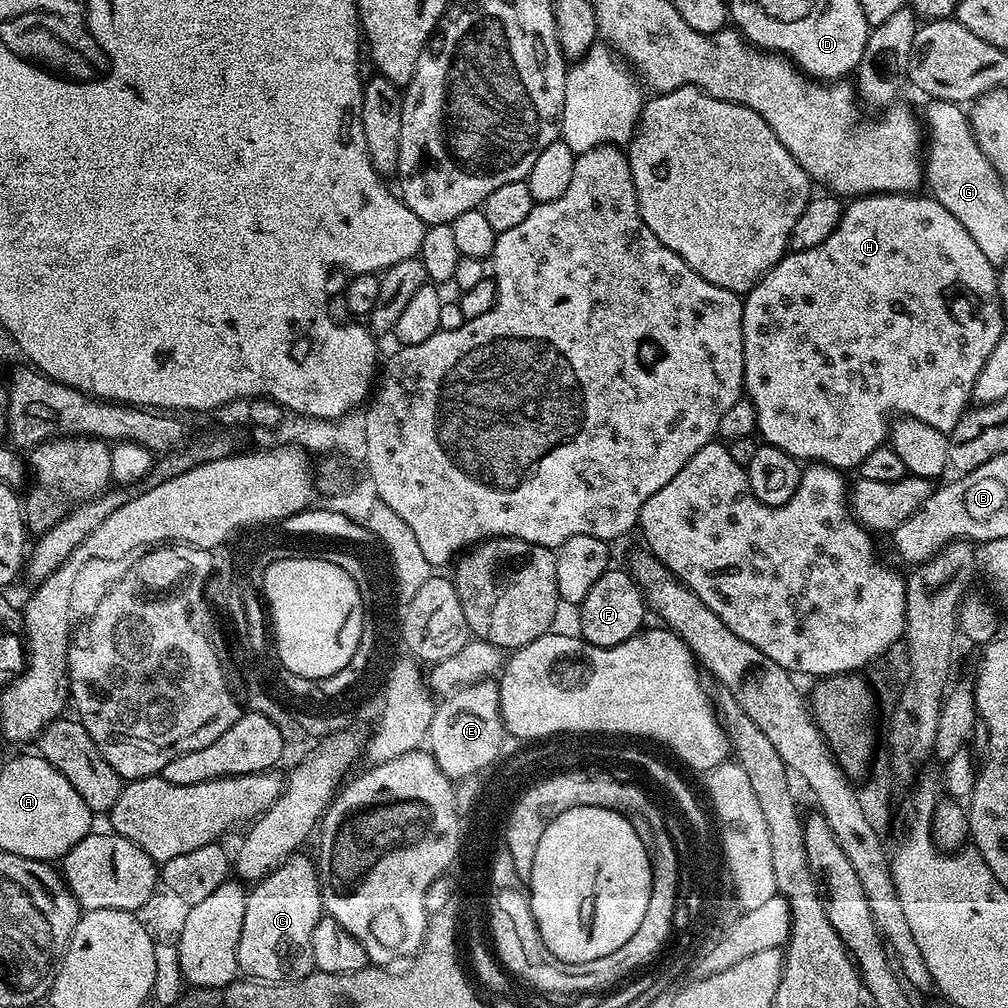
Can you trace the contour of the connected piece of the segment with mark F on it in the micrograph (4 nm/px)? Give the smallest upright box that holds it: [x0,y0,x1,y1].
[578,566,646,646]

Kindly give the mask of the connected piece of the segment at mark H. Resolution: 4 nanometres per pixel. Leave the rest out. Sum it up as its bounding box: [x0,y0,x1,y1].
[743,192,1006,470]

